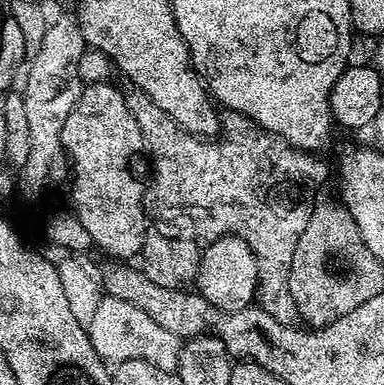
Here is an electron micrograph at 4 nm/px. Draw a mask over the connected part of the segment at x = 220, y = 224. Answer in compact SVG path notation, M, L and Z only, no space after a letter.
M133 90L128 93L127 99L135 122L139 122L141 142L144 151L149 151L149 164L153 167L153 177L149 184L147 180L147 187L143 192L146 213L153 215L154 212L165 224L177 224L178 233L192 234L201 242L212 242L222 236L239 237L247 246L251 246L255 254L256 303L277 320L292 321L295 313L289 293L289 261L310 220L313 206L317 202L315 196L327 178L326 164L315 157L318 155L291 147L272 133L258 128L251 120L229 118L233 120L226 124L224 121L216 138L202 138L180 128L145 93Z

